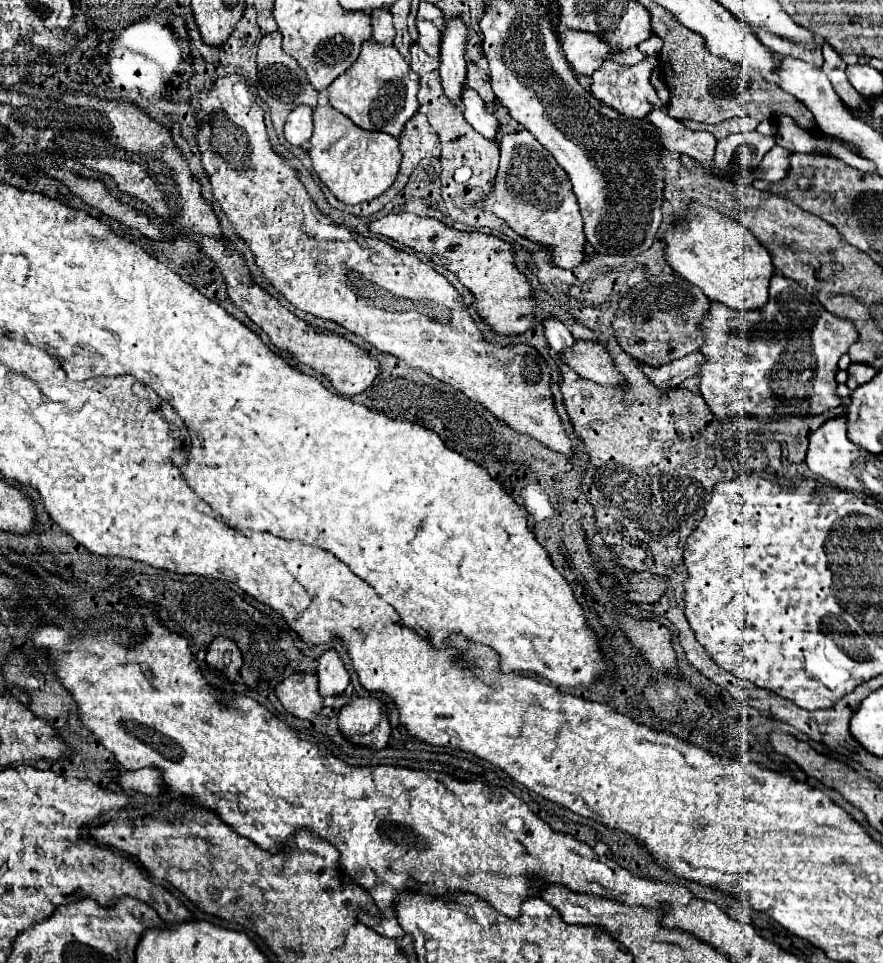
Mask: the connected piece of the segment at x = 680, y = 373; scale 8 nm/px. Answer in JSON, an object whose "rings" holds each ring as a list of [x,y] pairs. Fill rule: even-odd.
{"rings":[[[693,352],[681,360],[673,360],[671,364],[665,364],[663,368],[649,368],[649,366],[641,366],[641,364],[639,364],[639,368],[643,370],[643,374],[649,378],[649,382],[653,386],[667,392],[671,388],[677,388],[685,378],[691,378],[693,374],[697,374],[699,364],[703,364],[703,356]]]}

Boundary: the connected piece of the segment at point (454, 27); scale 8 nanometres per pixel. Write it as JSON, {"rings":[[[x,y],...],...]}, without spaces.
{"rings":[[[451,18],[443,30],[439,62],[441,62],[443,92],[455,106],[461,104],[461,94],[467,86],[465,46],[467,46],[467,28],[461,18]]]}

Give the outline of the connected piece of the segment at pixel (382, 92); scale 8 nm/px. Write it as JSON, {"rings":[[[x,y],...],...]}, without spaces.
{"rings":[[[375,40],[363,42],[361,54],[339,80],[333,80],[329,88],[329,104],[341,114],[349,116],[363,130],[387,132],[399,138],[405,122],[415,116],[419,102],[419,76],[411,72],[407,60],[397,52],[395,46],[381,46]]]}

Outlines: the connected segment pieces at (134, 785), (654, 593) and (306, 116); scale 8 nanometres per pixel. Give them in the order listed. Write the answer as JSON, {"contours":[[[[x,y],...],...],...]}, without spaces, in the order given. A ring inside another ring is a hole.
{"contours":[[[[145,768],[145,770],[135,770],[135,772],[123,772],[117,774],[119,784],[123,788],[131,788],[137,792],[143,792],[145,796],[159,798],[161,796],[161,772],[157,768]]],[[[637,572],[629,576],[629,590],[625,592],[625,600],[627,602],[647,602],[653,604],[655,600],[659,600],[659,596],[663,596],[667,588],[667,580],[663,580],[663,576],[655,576],[649,572]]],[[[297,106],[291,110],[287,116],[285,124],[285,140],[291,146],[303,146],[309,142],[311,132],[313,132],[313,118],[311,118],[311,108],[307,106]]]]}

